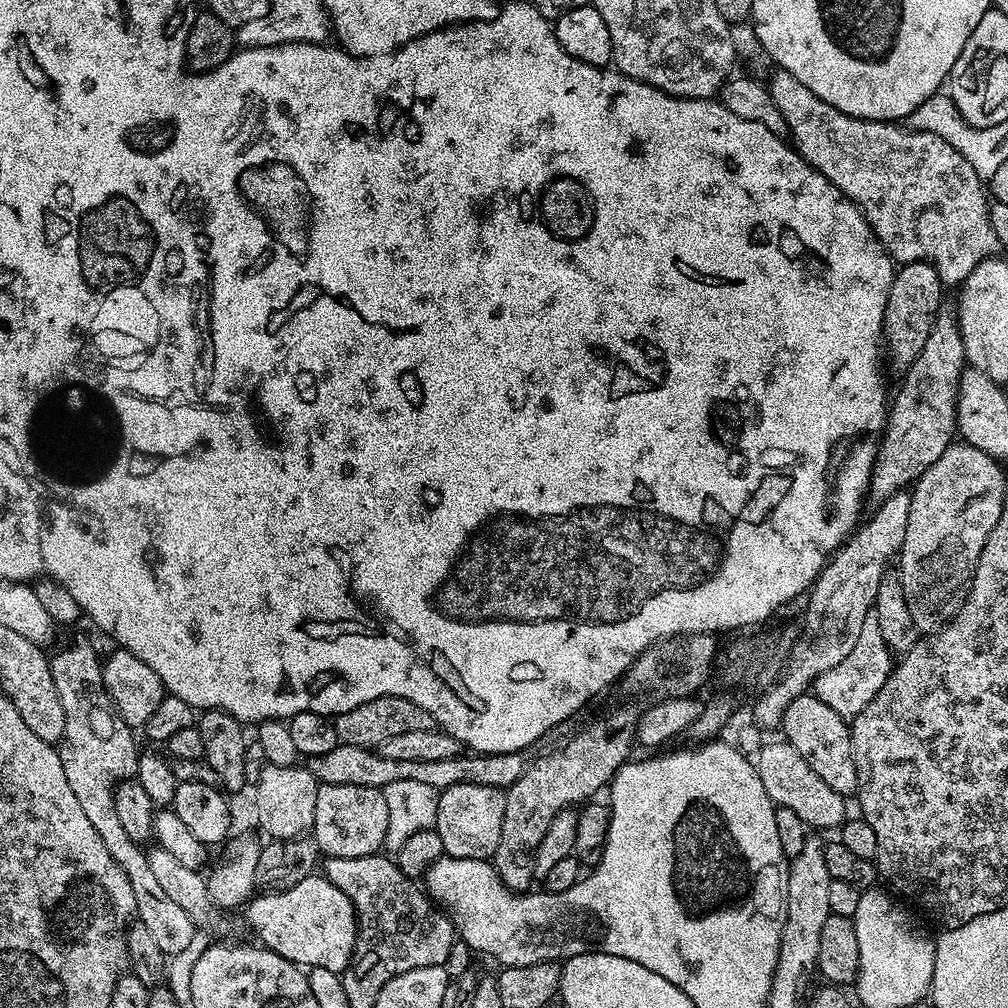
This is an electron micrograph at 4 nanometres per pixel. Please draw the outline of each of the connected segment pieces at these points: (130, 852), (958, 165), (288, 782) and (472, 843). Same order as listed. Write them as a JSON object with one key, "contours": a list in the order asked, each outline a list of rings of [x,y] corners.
{"contours":[[[[72,644],[61,652],[51,653],[50,674],[54,678],[54,690],[58,690],[58,702],[62,702],[65,714],[64,737],[58,751],[62,758],[62,770],[66,770],[66,782],[78,798],[86,818],[98,830],[98,838],[106,844],[106,850],[122,866],[134,890],[136,916],[144,924],[156,945],[171,958],[186,949],[197,932],[197,924],[162,891],[158,878],[150,871],[145,849],[126,834],[122,822],[118,822],[118,810],[114,808],[114,792],[122,780],[135,777],[141,749],[136,748],[137,733],[112,709],[110,698],[102,682],[102,660],[88,644]]],[[[776,70],[773,73],[772,81],[767,81],[766,87],[768,93],[772,95],[774,106],[778,106],[778,110],[782,114],[787,135],[790,137],[796,151],[799,152],[806,163],[818,169],[830,182],[834,182],[834,186],[838,186],[838,190],[842,195],[850,198],[860,207],[860,212],[871,226],[872,233],[875,234],[877,240],[882,242],[882,246],[888,249],[888,255],[892,257],[897,265],[924,260],[938,270],[938,278],[941,284],[960,286],[963,285],[964,279],[972,273],[974,266],[978,266],[989,256],[995,256],[1001,251],[1000,242],[994,234],[988,217],[990,200],[986,195],[985,181],[974,170],[974,166],[970,166],[970,162],[966,162],[966,158],[962,158],[962,154],[958,154],[958,150],[954,150],[954,146],[950,146],[950,142],[946,142],[946,138],[942,138],[933,132],[919,132],[900,122],[863,120],[857,116],[851,116],[834,106],[830,106],[830,102],[822,102],[822,98],[818,98],[818,94],[814,94],[814,90],[806,90],[806,86],[802,86],[802,82],[798,82],[798,78],[794,78],[794,74],[783,70]]],[[[265,763],[262,774],[254,786],[256,792],[256,820],[272,840],[290,840],[311,833],[314,822],[314,802],[318,790],[314,774],[307,766],[274,766]]],[[[459,784],[440,792],[435,830],[442,838],[445,853],[454,858],[488,860],[496,852],[498,838],[502,835],[504,792],[485,784]]]]}

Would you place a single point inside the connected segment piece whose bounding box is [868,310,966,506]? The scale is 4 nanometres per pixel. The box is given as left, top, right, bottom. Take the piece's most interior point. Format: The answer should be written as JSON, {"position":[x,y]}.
{"position":[921,421]}

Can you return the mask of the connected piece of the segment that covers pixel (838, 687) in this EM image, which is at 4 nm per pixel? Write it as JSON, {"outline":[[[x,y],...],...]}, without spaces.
{"outline":[[[870,614],[866,622],[862,622],[862,634],[858,634],[854,650],[850,650],[850,654],[846,654],[846,658],[842,658],[838,666],[826,670],[816,679],[814,694],[822,702],[826,702],[826,706],[830,706],[834,714],[851,718],[866,710],[866,706],[870,706],[870,698],[874,698],[874,694],[882,690],[893,667],[894,653],[889,648],[886,638],[882,638],[882,630],[878,630],[875,615]]]}

